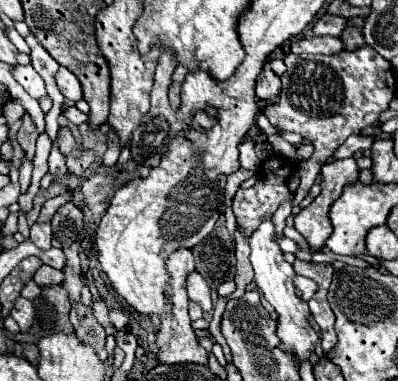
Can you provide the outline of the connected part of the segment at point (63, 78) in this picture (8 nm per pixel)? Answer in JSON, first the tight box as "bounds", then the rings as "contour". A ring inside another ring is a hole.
{"bounds":[54,66,82,102],"contour":[[[60,66],[60,70],[54,74],[54,78],[56,78],[56,84],[58,84],[58,88],[60,88],[60,92],[64,94],[66,100],[70,100],[70,102],[82,100],[82,86],[70,70]]]}

